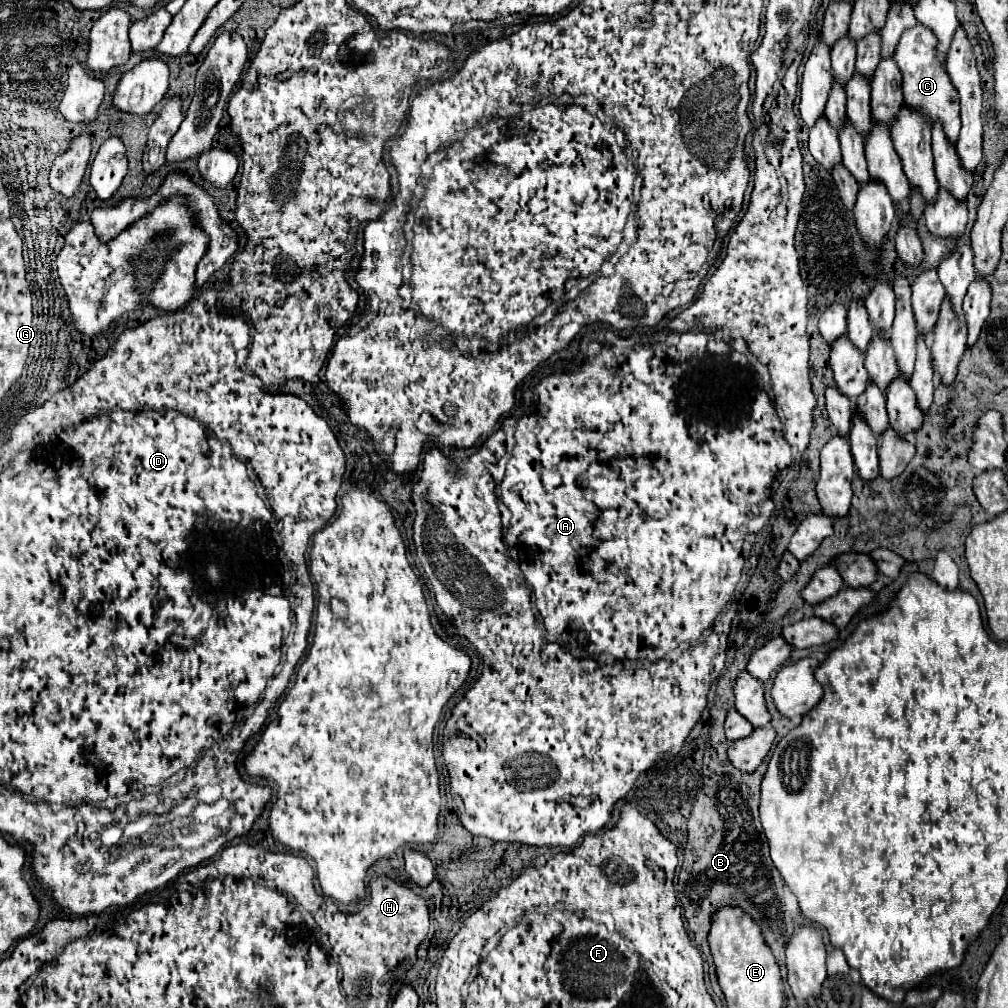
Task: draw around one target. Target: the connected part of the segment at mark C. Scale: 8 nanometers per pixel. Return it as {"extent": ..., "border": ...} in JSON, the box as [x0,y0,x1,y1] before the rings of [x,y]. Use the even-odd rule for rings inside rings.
{"extent":[894,22,960,142],"border":[[[918,22],[914,28],[908,28],[902,32],[898,48],[894,52],[894,60],[898,62],[898,68],[902,70],[904,102],[910,104],[910,108],[924,112],[932,122],[940,120],[946,126],[948,138],[954,142],[960,130],[958,90],[954,88],[946,68],[936,60],[936,46],[938,46],[938,38],[934,36],[934,32],[928,26]]]}

